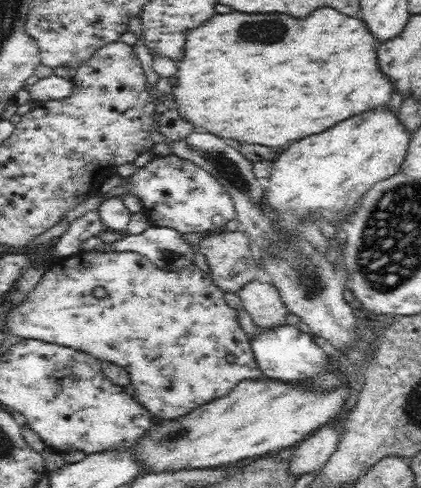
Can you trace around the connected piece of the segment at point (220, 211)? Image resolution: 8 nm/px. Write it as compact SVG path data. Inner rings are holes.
M174 154L163 157L154 156L151 161L129 178L132 188L128 193L140 198L142 210L152 225L168 227L182 234L190 234L190 232L213 233L222 231L227 222L236 219L233 200L231 196L227 195L227 191L220 182L212 174L199 168L197 164Z

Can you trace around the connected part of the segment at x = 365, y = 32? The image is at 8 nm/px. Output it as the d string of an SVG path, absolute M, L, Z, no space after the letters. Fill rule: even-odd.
M328 6L314 10L302 20L288 14L216 13L188 32L184 58L176 60L178 74L168 83L167 90L173 92L185 122L202 126L220 138L283 149L292 140L320 134L354 114L386 105L394 85L380 72L374 42L377 40L364 20Z

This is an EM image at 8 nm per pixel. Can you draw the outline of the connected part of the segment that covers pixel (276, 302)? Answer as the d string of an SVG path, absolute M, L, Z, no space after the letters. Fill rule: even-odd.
M250 281L238 294L258 330L271 329L286 322L286 315L290 312L272 283Z

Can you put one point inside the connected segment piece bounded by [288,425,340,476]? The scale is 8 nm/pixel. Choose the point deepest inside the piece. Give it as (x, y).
(311, 454)

